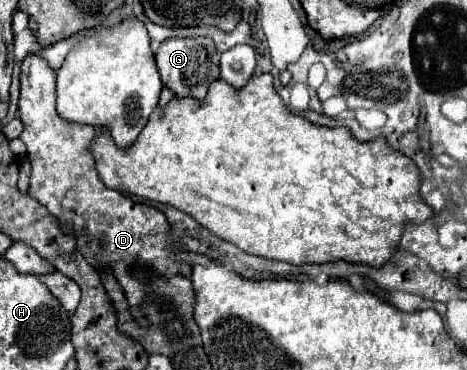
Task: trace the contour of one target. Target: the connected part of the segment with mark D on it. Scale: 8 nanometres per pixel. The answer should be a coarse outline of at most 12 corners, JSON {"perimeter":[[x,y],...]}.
{"perimeter":[[22,61],[30,197],[72,221],[84,259],[180,273],[164,215],[100,181],[96,131],[58,115],[56,71]]}

